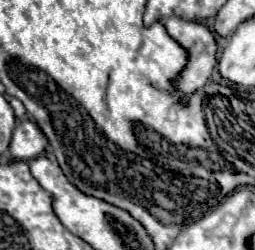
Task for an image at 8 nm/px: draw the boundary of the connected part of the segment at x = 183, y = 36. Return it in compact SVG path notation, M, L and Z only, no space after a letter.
M168 17L164 21L166 31L190 53L188 65L178 77L176 85L184 95L206 85L216 65L216 39L206 23L188 21L182 17Z

